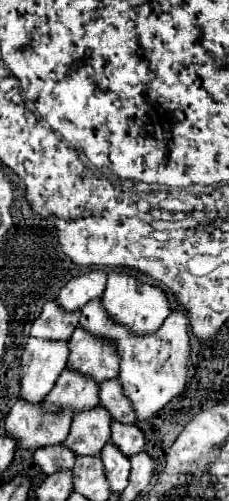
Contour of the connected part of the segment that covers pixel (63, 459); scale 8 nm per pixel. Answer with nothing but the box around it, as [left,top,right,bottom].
[33,444,75,476]

